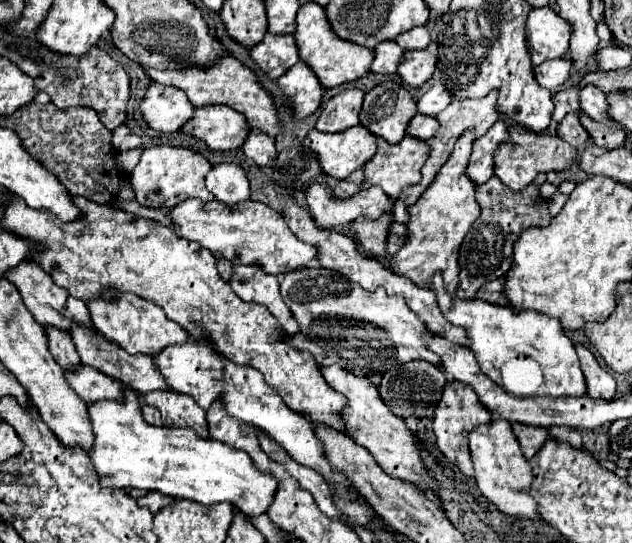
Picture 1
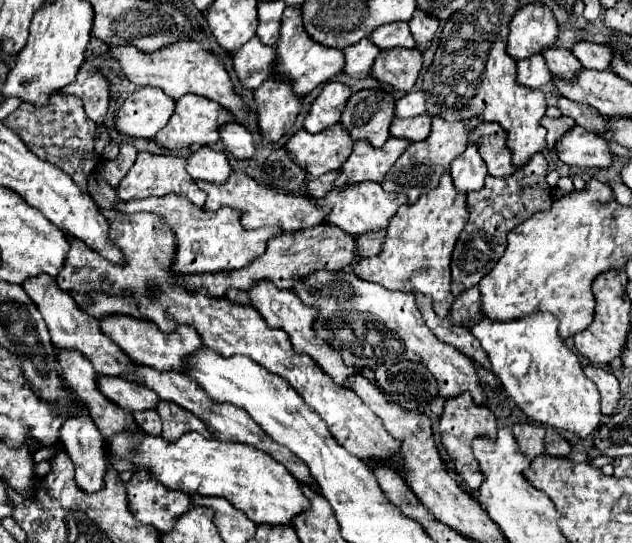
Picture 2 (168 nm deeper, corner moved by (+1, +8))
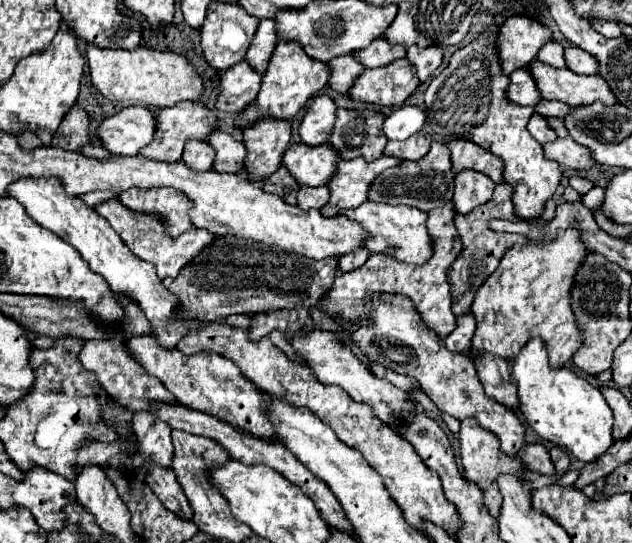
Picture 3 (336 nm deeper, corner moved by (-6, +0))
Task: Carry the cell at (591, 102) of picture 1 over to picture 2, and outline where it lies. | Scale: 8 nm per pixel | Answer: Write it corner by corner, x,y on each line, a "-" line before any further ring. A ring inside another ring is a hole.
557,46
549,48
547,52
543,52
543,56
547,60
551,74
565,82
573,82
577,78
577,72
583,68
581,62
573,56
573,52
565,48
557,48

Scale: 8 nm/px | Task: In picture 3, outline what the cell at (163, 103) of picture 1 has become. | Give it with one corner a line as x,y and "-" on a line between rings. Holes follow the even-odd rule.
142,106
124,108
104,118
98,128
98,138
110,154
134,156
154,138
154,116

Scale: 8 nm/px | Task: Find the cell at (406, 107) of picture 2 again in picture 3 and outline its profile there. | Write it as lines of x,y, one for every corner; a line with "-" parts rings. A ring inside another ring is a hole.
400,106
384,120
384,136
388,140
406,140
424,126
424,112
416,106

